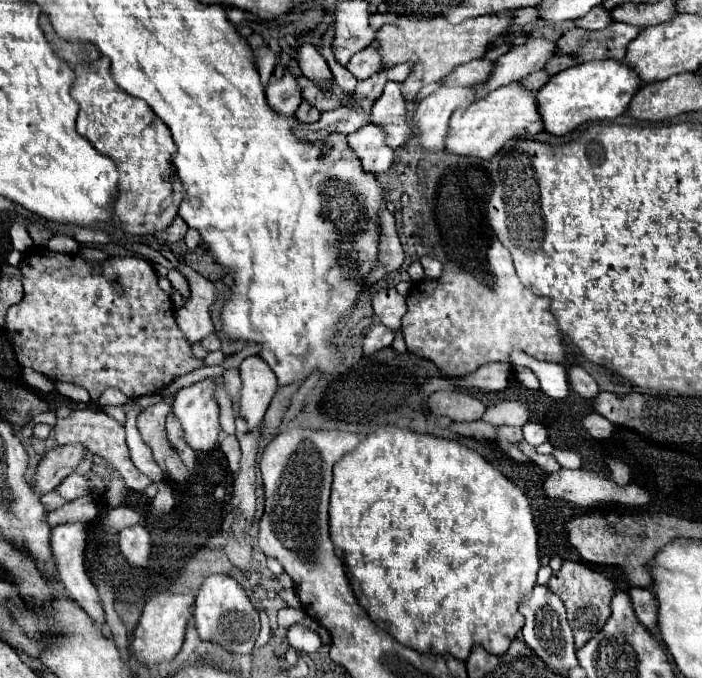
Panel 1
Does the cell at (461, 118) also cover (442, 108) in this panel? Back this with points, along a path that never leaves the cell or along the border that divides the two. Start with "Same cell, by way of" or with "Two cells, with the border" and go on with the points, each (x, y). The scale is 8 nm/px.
Two cells, with the border (444, 150), (445, 140), (449, 133), (449, 122), (452, 113), (456, 109), (470, 105), (470, 103), (473, 103), (475, 100)

